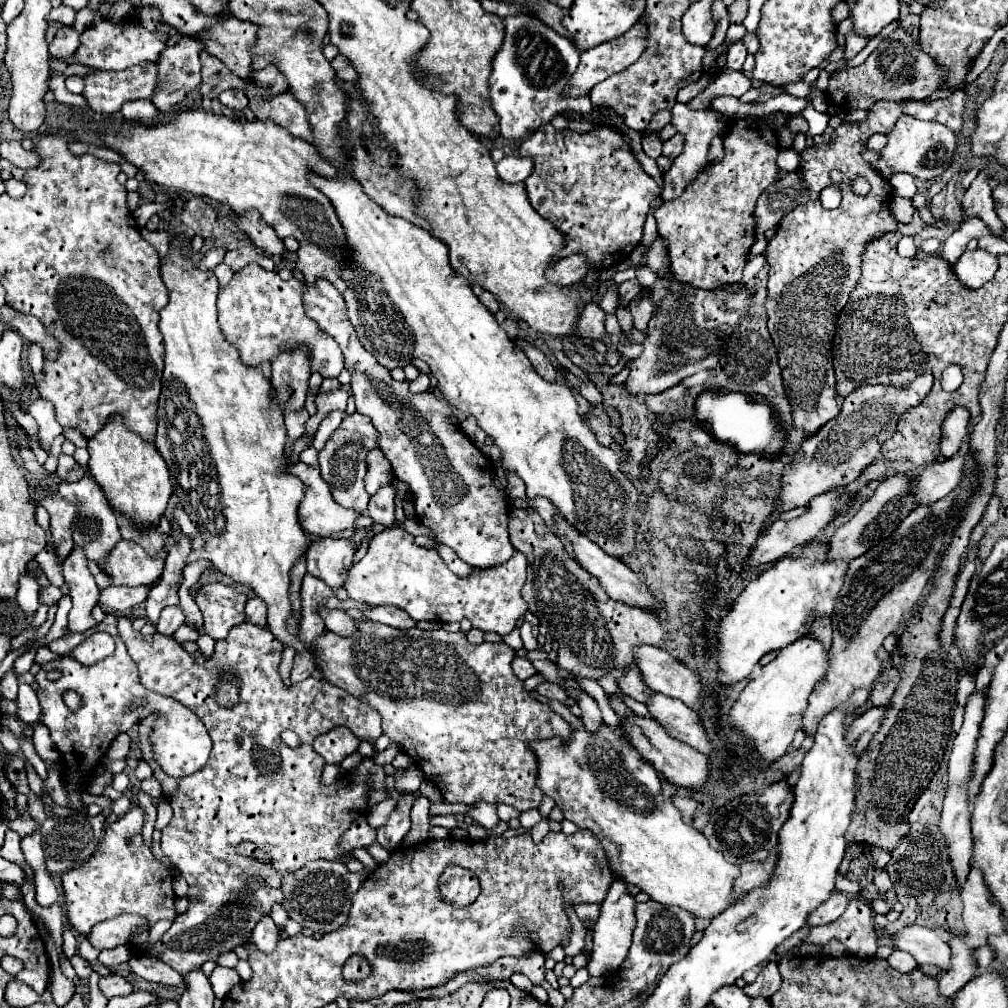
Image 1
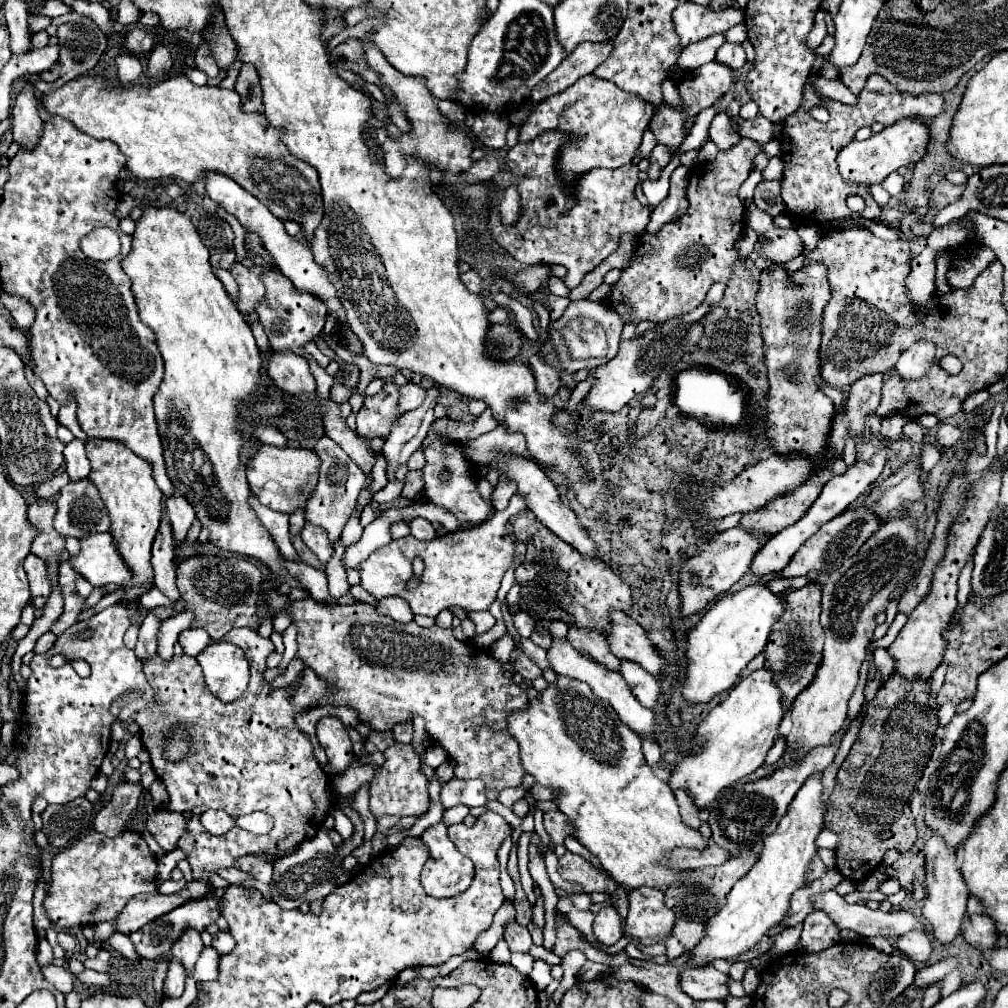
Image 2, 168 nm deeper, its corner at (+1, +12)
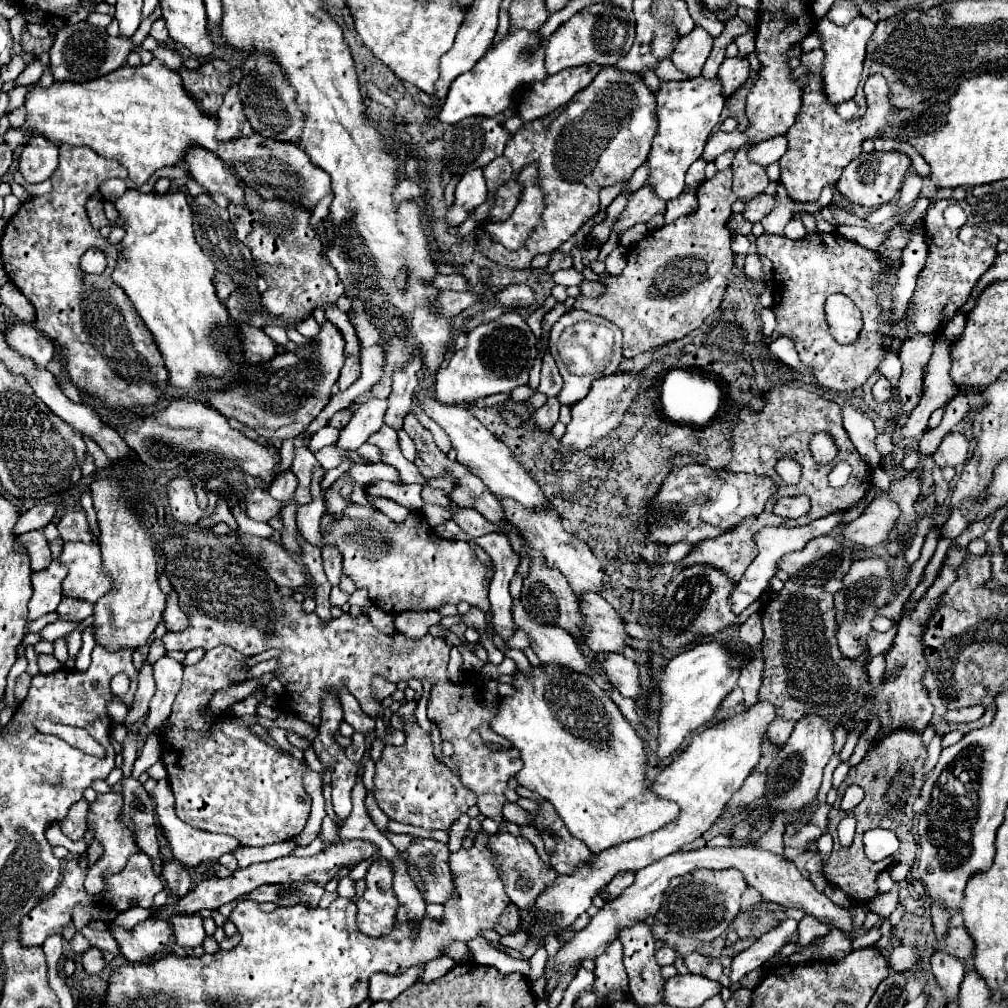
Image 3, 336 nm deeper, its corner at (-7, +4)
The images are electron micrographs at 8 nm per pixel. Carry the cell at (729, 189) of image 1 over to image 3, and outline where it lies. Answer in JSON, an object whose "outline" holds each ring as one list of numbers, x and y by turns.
{"outline":[[725,169,715,173,713,179,701,183,697,189,697,197,699,197,697,211,683,215,677,221,647,233,637,243,637,247,633,247,627,253,627,265,623,269,623,275,599,277,599,281,605,285,603,295,591,299,583,295,575,297,573,309,599,315,615,323,623,331,623,357,635,357,653,347,683,339,721,305,723,293,727,289,727,275,733,267,731,231,725,225,727,219,731,217,731,205,737,201,737,195,731,191,731,179,733,179,733,171]]}

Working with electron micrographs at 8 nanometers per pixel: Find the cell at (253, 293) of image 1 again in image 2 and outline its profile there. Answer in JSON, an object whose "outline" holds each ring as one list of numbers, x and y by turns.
{"outline":[[233,263,229,273,239,285,239,299,235,301,237,309,243,315,249,315,257,309,257,305,265,299,265,285,261,281,261,275,267,271,263,265,253,265,251,269,243,263]]}

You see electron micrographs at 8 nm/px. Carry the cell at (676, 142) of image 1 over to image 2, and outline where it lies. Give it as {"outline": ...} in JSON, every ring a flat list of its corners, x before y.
{"outline":[[657,143,657,147,651,151,651,167,649,167,649,179,659,179,661,169,669,163,671,159,671,149,667,145]]}

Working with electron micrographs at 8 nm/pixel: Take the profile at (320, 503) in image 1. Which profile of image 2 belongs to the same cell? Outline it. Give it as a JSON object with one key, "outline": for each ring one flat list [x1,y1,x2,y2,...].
{"outline":[[261,445,257,455,251,457,247,465,247,479,251,485,251,491,257,495,257,499,277,511,283,513,293,513,297,509,307,509,307,501,311,493,317,487,317,477,319,477,319,465,321,459,313,449,281,449,275,445]]}

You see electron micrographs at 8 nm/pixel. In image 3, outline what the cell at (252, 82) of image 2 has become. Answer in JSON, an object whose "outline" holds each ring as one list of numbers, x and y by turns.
{"outline":[[233,85,223,99,223,105,219,109,219,129,217,129,217,139,219,141,231,141,239,137,247,137,253,133,249,121,243,117,241,111,241,101,239,101,239,87]]}

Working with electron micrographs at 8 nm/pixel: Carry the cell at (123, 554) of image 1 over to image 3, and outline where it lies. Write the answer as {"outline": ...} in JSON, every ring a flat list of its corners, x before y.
{"outline":[[65,543,63,551,59,555,59,563,67,567,67,577,61,583,63,597,73,599,85,599,89,603,95,603,105,591,109,591,109,577,101,575,101,553,95,543]]}

